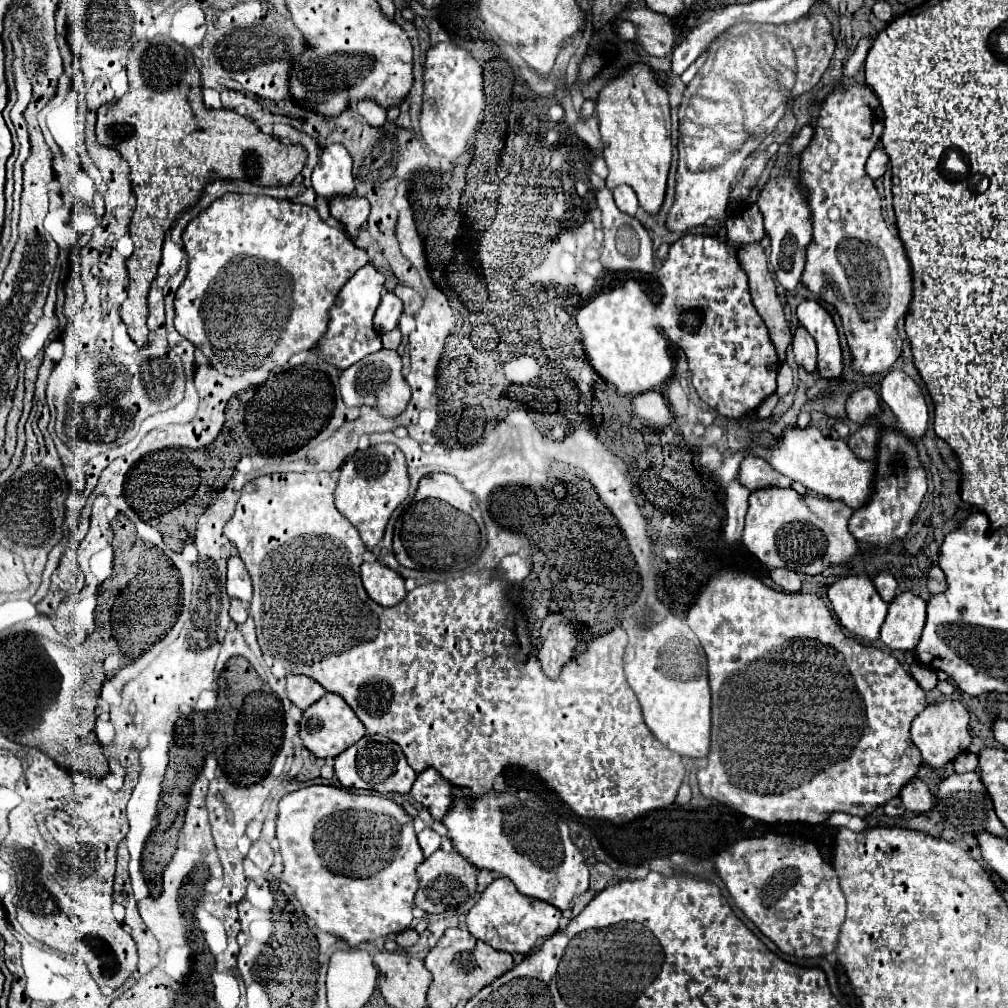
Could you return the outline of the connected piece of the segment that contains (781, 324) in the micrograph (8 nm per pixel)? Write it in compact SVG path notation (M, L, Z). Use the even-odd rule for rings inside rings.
M750 243L740 245L738 248L738 260L744 273L748 275L748 283L750 283L750 295L752 295L752 303L754 307L758 309L760 317L764 319L768 331L770 331L770 339L776 347L776 353L778 353L778 359L784 361L786 359L786 347L790 345L792 341L792 333L790 333L790 327L784 319L784 309L782 309L782 303L778 301L778 295L776 295L776 285L774 285L774 277L772 273L768 271L768 261L766 261L766 255L764 255L764 249L760 247L760 243Z

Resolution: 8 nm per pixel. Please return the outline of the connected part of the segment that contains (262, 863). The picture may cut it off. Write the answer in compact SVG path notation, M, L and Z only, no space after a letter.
M258 839L258 841L252 843L250 853L248 853L248 859L256 867L260 867L262 871L268 871L270 865L272 865L272 861L274 861L274 851L272 851L272 847L264 839Z

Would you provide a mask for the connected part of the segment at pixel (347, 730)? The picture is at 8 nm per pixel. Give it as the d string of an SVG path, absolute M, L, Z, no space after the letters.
M326 693L322 699L318 699L312 707L308 707L302 713L302 721L300 721L302 743L308 751L312 751L320 759L338 757L350 745L358 743L364 735L366 735L366 729L364 729L362 721L354 715L354 711L348 707L348 703L336 693Z

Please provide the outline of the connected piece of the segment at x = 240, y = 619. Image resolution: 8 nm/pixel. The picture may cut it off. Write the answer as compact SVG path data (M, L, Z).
M234 599L232 605L230 605L230 617L232 617L234 623L242 625L242 623L248 619L248 607L246 607L246 603Z

